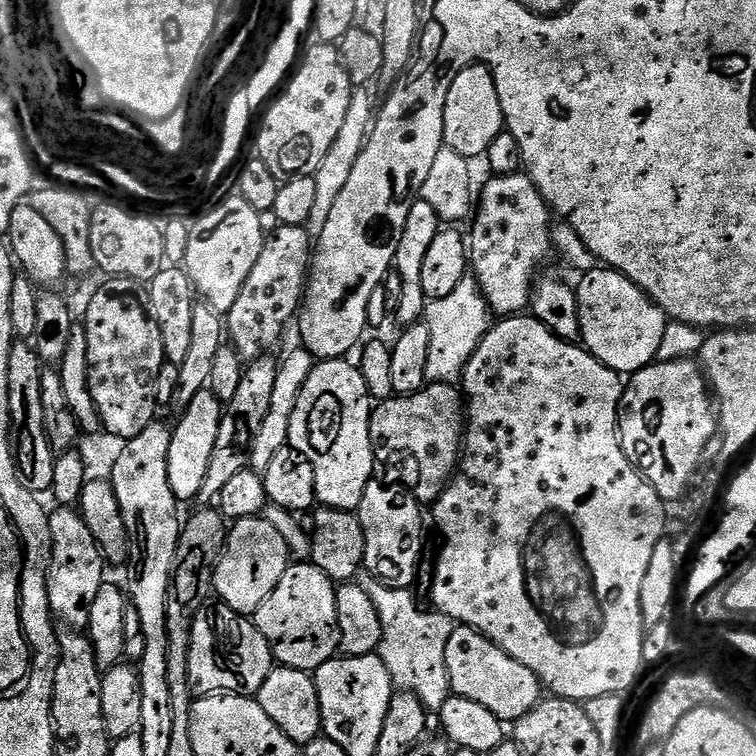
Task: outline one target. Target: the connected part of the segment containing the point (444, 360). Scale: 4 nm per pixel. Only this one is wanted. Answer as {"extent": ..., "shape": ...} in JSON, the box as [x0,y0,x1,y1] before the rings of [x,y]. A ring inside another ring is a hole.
{"extent":[423,274,490,384],"shape":[[[466,274],[446,298],[428,300],[423,323],[430,330],[430,354],[426,357],[426,378],[433,384],[451,384],[459,381],[464,374],[464,368],[469,358],[478,348],[482,338],[490,327],[490,309],[480,281],[475,275]]]}

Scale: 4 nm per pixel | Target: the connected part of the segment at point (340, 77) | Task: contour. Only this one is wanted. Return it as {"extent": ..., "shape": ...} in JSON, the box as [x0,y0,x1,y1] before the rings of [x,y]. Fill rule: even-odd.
{"extent":[256,44,354,177],"shape":[[[322,44],[311,54],[304,54],[298,67],[300,69],[293,74],[292,81],[284,88],[284,93],[280,97],[277,95],[267,105],[268,113],[265,114],[264,121],[260,124],[260,133],[256,136],[259,160],[269,164],[273,172],[285,177],[315,174],[318,166],[322,166],[322,158],[326,158],[330,146],[334,146],[334,138],[338,138],[338,130],[342,130],[342,121],[346,119],[346,110],[350,110],[354,91],[354,78],[346,70],[336,44]]]}

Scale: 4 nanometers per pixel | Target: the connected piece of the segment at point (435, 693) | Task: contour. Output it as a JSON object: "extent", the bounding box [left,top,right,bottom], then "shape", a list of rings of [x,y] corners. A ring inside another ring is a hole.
{"extent":[366,578,453,710],"shape":[[[375,578],[369,581],[366,587],[382,622],[378,655],[386,670],[390,670],[393,685],[399,691],[414,694],[425,708],[438,710],[453,695],[450,674],[446,670],[446,642],[450,642],[453,620],[441,612],[424,609],[416,601],[412,588],[389,586]]]}

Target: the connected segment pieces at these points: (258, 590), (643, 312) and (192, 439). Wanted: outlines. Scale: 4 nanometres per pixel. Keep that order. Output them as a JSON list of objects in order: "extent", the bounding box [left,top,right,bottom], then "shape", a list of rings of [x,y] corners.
[{"extent":[214,516,290,614],"shape":[[[247,516],[231,525],[220,563],[216,566],[214,592],[223,603],[241,614],[255,614],[258,606],[270,598],[274,586],[282,582],[290,563],[290,553],[282,534],[260,516]]]},{"extent":[575,266,669,374],"shape":[[[599,266],[579,277],[575,285],[580,319],[580,340],[588,352],[608,368],[631,374],[653,363],[662,343],[669,317],[630,278],[607,266]]]},{"extent":[168,387,225,501],"shape":[[[209,387],[204,388],[186,406],[184,412],[179,413],[177,424],[172,428],[172,441],[170,442],[170,454],[168,455],[168,477],[170,478],[170,490],[174,490],[177,501],[195,501],[202,490],[202,482],[206,482],[206,470],[210,470],[210,454],[214,454],[214,442],[218,439],[218,426],[224,416],[225,405],[212,393]]]}]

